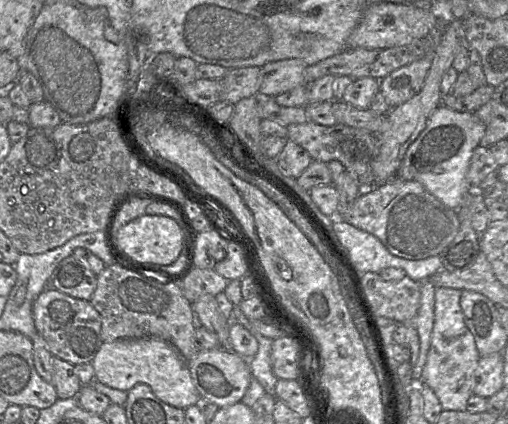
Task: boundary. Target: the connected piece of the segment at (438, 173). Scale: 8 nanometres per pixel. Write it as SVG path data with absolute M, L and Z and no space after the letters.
M444 105L430 115L425 129L408 147L396 177L421 183L444 205L457 210L469 187L467 171L473 151L480 145L486 127L475 113L458 112Z

